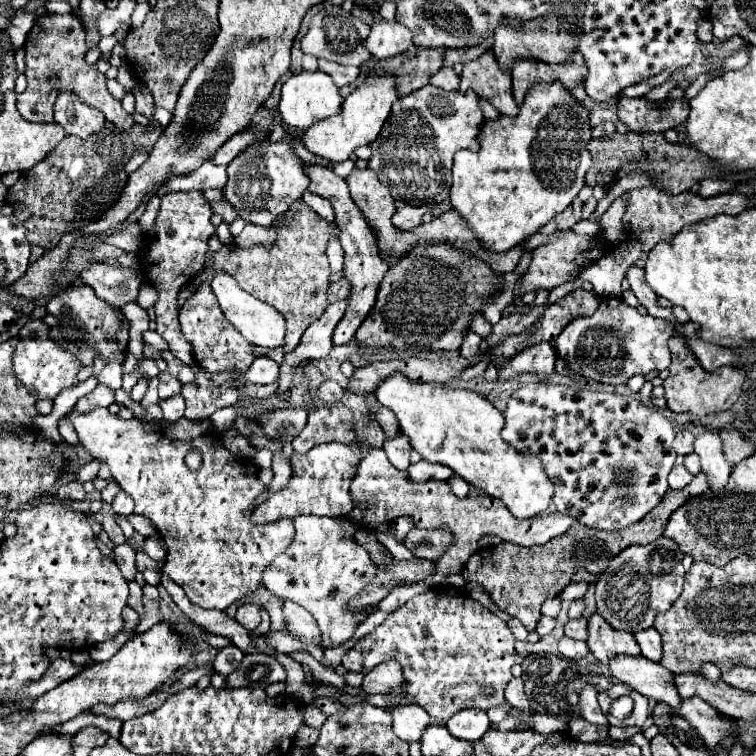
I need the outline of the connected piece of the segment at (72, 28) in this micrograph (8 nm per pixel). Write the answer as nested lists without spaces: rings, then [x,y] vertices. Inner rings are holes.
[[[45,14],[35,20],[35,26],[31,28],[27,42],[25,42],[25,62],[27,62],[27,90],[18,93],[16,106],[19,114],[29,122],[53,122],[53,104],[59,90],[69,90],[81,96],[81,100],[89,106],[95,106],[105,114],[105,118],[115,124],[121,130],[129,130],[135,122],[131,114],[127,114],[119,100],[115,100],[107,92],[107,78],[97,70],[95,64],[89,64],[85,60],[87,44],[85,44],[85,28],[81,20],[73,14]],[[57,74],[59,76],[59,88],[49,88],[47,78]]]

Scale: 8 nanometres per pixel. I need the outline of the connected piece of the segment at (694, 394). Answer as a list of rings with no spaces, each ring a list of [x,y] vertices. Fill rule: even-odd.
[[[675,334],[669,340],[669,350],[671,350],[671,366],[669,366],[669,376],[663,382],[665,388],[665,400],[667,400],[667,408],[673,412],[689,412],[695,416],[705,416],[709,412],[719,412],[719,410],[727,410],[735,404],[735,400],[741,394],[743,382],[745,382],[745,370],[735,368],[735,366],[721,366],[715,372],[707,372],[699,360],[695,358],[695,354],[689,350],[687,340],[681,334]]]

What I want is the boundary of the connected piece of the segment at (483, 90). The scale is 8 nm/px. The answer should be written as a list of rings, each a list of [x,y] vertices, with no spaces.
[[[487,50],[477,60],[463,64],[461,92],[467,88],[475,90],[477,96],[487,98],[501,114],[515,116],[519,112],[511,90],[511,72],[499,66],[493,50]]]

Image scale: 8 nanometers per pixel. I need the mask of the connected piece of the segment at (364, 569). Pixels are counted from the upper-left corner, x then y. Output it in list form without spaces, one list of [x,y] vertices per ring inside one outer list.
[[[297,516],[293,542],[287,552],[277,556],[263,570],[261,580],[271,594],[289,598],[313,614],[321,630],[321,648],[327,650],[345,644],[353,636],[357,624],[363,622],[361,612],[347,616],[347,612],[343,612],[343,604],[347,604],[355,592],[363,590],[365,584],[373,580],[375,572],[377,566],[371,562],[365,548],[361,548],[353,538],[345,538],[335,518]]]

